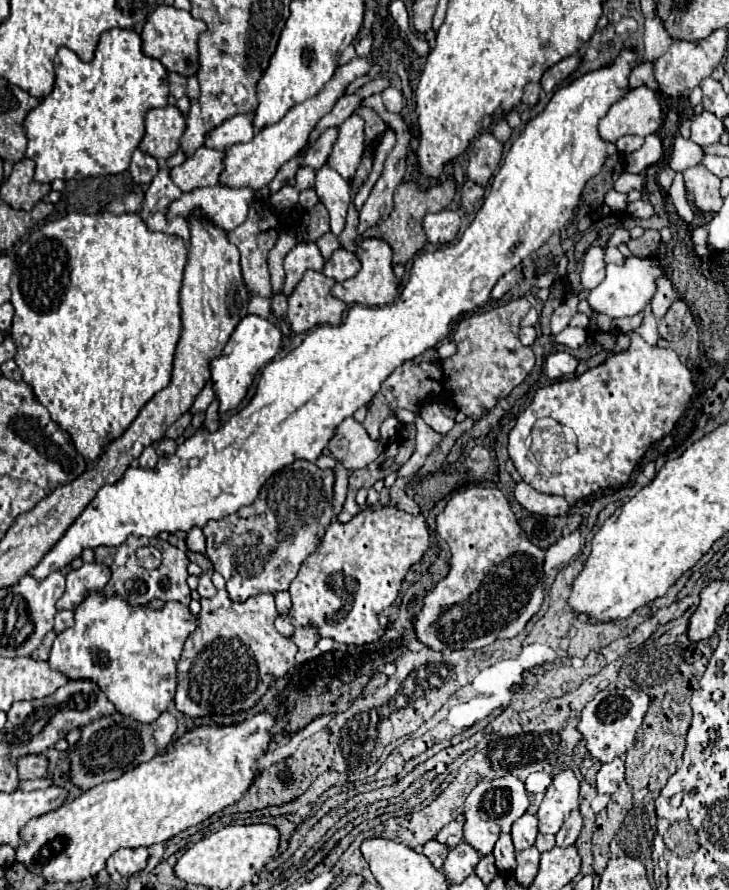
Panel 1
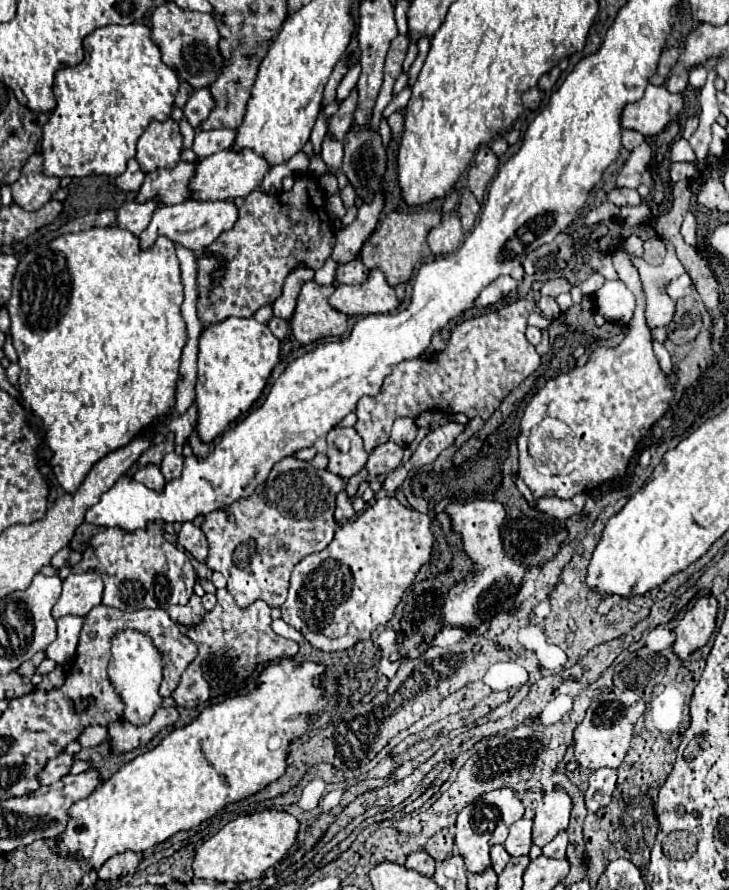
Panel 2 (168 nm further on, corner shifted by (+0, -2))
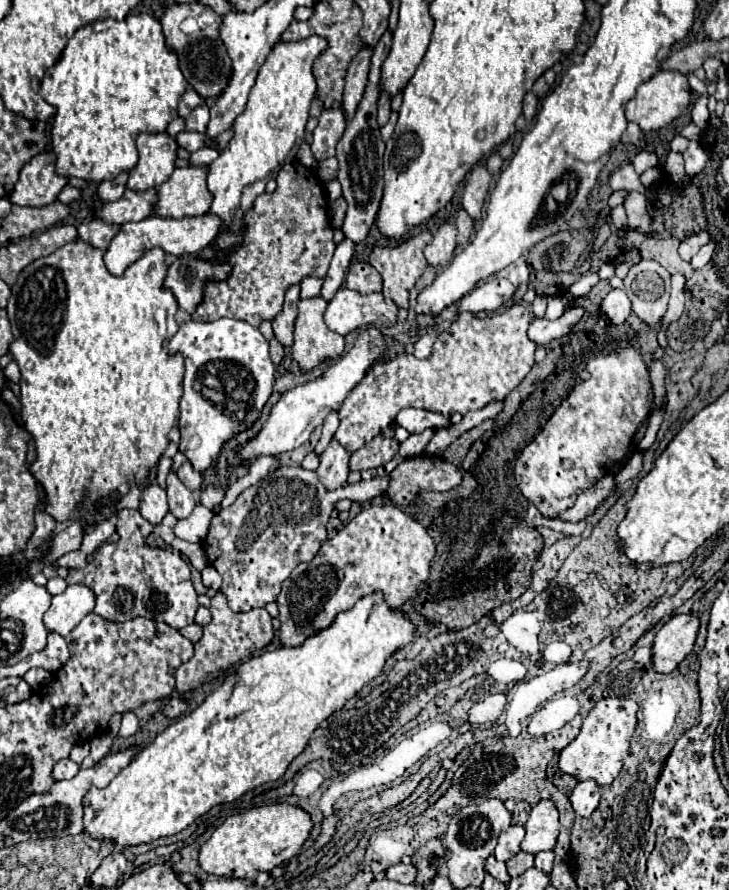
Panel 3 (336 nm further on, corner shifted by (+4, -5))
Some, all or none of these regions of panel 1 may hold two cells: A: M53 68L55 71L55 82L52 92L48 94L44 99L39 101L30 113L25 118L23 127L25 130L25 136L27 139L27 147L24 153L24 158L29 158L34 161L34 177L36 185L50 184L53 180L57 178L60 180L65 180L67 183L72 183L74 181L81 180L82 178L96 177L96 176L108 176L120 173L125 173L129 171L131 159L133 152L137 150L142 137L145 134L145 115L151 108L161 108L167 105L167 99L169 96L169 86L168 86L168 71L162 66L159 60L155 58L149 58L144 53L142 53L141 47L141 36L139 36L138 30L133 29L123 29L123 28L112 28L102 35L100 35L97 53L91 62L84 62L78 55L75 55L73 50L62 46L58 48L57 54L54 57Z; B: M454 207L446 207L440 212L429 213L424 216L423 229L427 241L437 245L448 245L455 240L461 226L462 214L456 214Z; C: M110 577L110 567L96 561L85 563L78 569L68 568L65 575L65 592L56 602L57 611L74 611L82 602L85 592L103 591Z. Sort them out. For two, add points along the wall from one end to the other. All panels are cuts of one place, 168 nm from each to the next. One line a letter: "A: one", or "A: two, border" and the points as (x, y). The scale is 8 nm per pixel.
A: one
B: one
C: one

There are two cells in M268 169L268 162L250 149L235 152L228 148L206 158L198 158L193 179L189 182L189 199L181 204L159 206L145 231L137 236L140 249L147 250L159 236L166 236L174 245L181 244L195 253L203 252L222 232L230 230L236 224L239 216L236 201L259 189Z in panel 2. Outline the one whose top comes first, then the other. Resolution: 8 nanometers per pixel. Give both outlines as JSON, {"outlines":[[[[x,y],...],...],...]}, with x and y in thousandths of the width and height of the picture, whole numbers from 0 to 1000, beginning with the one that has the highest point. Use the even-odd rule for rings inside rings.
{"outlines":[[[[313,166],[295,171],[283,178],[272,178],[266,188],[265,201],[259,204],[259,224],[273,226],[326,226],[337,222],[343,216],[355,212],[362,197],[368,193],[369,184],[343,167],[322,171]]],[[[257,224],[248,229],[222,230],[207,244],[199,260],[189,264],[193,281],[206,279],[218,265],[228,265],[235,272],[248,274],[252,279],[259,279],[263,283],[278,283],[294,270],[309,261],[316,258],[324,252],[328,243],[326,227],[313,225],[299,226],[273,226]]]]}

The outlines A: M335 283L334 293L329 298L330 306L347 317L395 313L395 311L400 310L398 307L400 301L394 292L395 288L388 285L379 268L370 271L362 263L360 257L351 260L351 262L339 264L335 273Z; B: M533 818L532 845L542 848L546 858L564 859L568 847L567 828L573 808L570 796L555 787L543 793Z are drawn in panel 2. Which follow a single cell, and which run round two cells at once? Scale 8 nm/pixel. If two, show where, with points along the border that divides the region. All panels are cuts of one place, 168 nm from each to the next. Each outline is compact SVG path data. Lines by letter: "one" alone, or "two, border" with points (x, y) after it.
A: two, border (370, 271), (367, 279), (362, 283), (336, 284)
B: two, border (566, 831), (560, 831), (542, 848)

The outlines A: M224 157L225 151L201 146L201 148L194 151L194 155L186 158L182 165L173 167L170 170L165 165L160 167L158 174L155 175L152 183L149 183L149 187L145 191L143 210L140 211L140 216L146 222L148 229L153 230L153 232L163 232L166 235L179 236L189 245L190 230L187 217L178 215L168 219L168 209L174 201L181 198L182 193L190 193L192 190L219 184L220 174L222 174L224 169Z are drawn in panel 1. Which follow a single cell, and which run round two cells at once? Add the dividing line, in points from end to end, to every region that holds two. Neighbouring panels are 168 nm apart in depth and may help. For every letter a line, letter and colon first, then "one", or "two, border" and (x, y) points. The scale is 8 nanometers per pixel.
A: two, border (169, 170), (170, 179), (183, 192)

